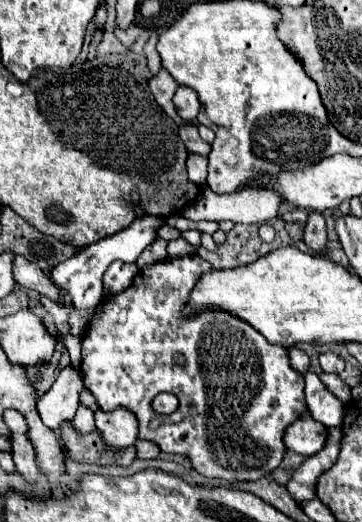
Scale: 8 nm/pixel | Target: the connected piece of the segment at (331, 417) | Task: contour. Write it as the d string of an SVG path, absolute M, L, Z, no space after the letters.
M306 372L305 379L305 400L307 410L312 418L326 424L328 428L340 428L344 418L344 402L338 400L320 380L318 374Z

